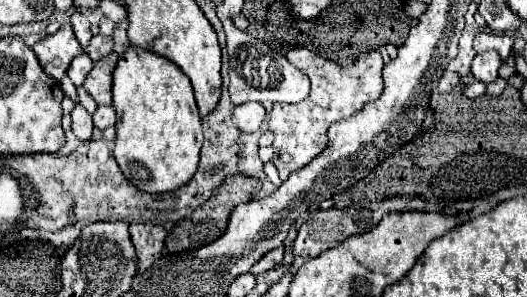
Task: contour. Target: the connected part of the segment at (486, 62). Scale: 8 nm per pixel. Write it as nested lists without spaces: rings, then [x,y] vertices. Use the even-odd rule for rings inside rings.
[[[495,51],[477,53],[471,61],[471,73],[481,83],[491,83],[497,79],[497,71],[501,67],[501,57]]]

